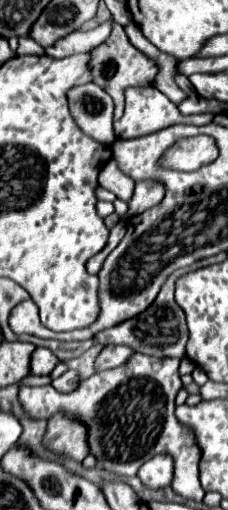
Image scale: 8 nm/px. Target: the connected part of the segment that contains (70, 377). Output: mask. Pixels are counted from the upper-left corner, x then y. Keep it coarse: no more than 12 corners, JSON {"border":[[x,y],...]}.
{"border":[[68,370],[52,380],[58,392],[70,392],[78,384],[78,374]]}

